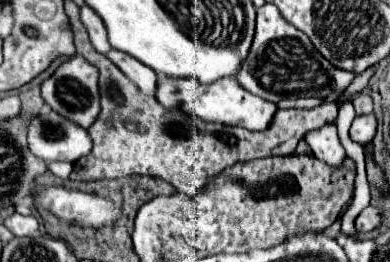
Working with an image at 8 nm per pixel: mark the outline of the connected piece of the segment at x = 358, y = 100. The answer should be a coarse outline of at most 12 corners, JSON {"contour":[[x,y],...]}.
{"contour":[[367,94],[355,96],[355,114],[373,112],[373,100]]}

